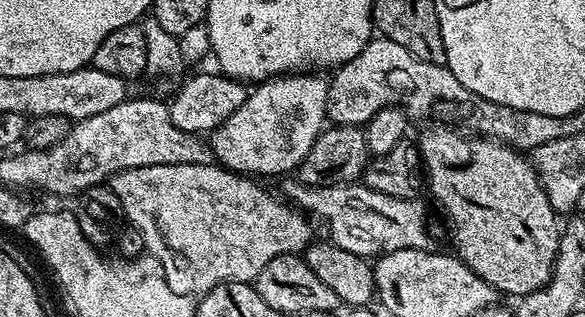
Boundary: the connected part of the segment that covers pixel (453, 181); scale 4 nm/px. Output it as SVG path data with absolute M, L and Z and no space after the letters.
M444 122L435 123L421 134L418 147L423 171L428 171L428 180L432 183L432 196L448 223L455 255L497 293L523 298L546 286L555 266L556 254L551 248L559 242L562 224L556 221L558 213L550 206L550 198L546 198L546 190L531 159L509 144L469 134Z

